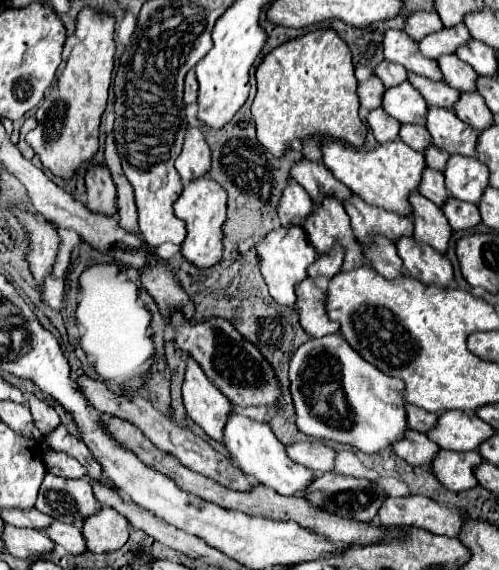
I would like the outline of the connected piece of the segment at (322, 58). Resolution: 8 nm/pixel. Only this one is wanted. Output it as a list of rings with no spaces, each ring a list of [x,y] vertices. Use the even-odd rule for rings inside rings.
[[[314,31],[292,39],[264,57],[256,69],[258,91],[252,103],[256,139],[274,157],[284,157],[290,141],[312,135],[330,137],[350,147],[366,143],[366,125],[358,117],[358,81],[346,43],[332,31]]]

